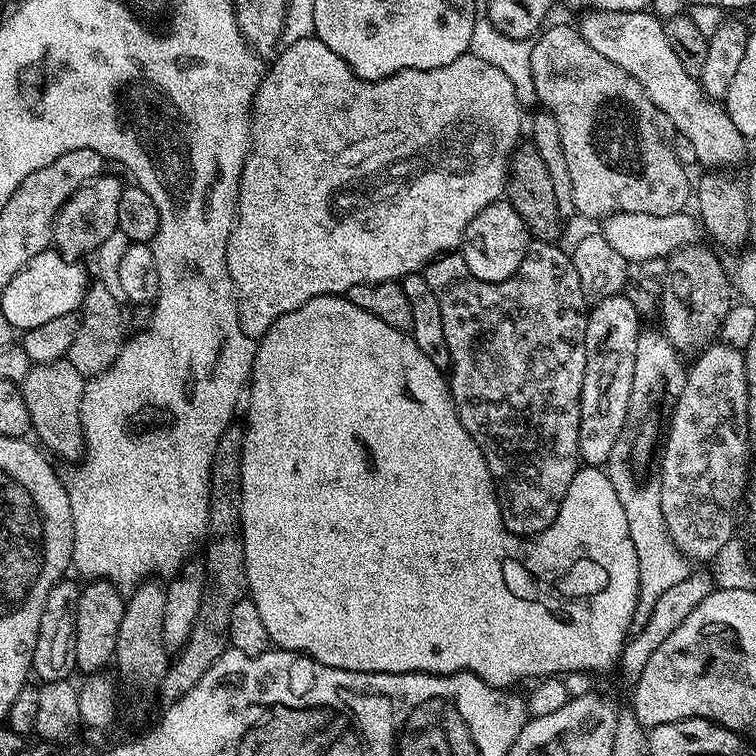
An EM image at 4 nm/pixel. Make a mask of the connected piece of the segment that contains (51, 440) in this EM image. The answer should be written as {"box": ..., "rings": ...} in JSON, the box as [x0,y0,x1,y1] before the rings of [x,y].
{"box":[19,358,86,462],"rings":[[[65,358],[49,364],[33,364],[30,374],[26,374],[23,384],[19,385],[22,398],[26,402],[26,410],[30,414],[31,431],[34,436],[36,432],[35,439],[39,447],[51,453],[57,461],[60,459],[76,462],[83,457],[84,431],[80,407],[85,383],[86,377],[78,374],[78,370],[74,370],[72,363]]]}

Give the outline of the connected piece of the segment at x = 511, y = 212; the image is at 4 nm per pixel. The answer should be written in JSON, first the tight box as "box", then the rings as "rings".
{"box":[458,198,530,282],"rings":[[[501,198],[486,206],[486,210],[482,210],[482,214],[466,226],[458,251],[474,278],[482,282],[502,282],[514,275],[518,266],[522,266],[529,243],[530,233],[522,218],[518,218],[518,210],[514,210],[507,199]]]}

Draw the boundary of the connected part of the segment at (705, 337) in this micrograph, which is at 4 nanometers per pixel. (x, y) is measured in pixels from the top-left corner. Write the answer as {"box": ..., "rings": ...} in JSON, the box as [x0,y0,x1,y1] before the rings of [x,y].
{"box":[660,242,734,354],"rings":[[[704,242],[688,244],[667,257],[668,275],[662,288],[664,305],[660,316],[664,319],[662,331],[680,354],[699,353],[717,339],[720,327],[732,308],[734,289],[729,269]]]}

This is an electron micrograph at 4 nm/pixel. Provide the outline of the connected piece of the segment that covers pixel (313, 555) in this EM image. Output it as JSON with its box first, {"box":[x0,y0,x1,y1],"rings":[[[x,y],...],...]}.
{"box":[242,294,639,689],"rings":[[[337,294],[334,296],[319,296],[310,298],[298,310],[290,310],[290,314],[282,314],[266,330],[264,336],[259,337],[256,346],[256,357],[252,367],[250,383],[246,389],[246,404],[248,400],[248,420],[244,424],[244,449],[242,450],[242,530],[244,531],[244,553],[246,554],[246,578],[248,586],[247,595],[258,606],[258,615],[262,618],[262,623],[266,626],[266,634],[269,641],[277,649],[286,652],[299,652],[318,662],[322,662],[331,668],[338,670],[350,670],[351,672],[430,672],[433,676],[450,676],[454,672],[469,672],[482,682],[486,682],[495,688],[511,689],[516,686],[519,680],[524,680],[527,676],[536,676],[532,678],[543,678],[546,676],[560,676],[567,672],[587,672],[597,674],[596,672],[608,672],[611,668],[615,669],[620,663],[620,655],[624,652],[624,646],[630,639],[630,631],[633,627],[633,620],[637,614],[639,606],[639,566],[638,553],[634,548],[633,539],[630,538],[630,529],[626,522],[626,513],[622,510],[622,505],[618,502],[617,491],[610,482],[610,478],[605,469],[600,466],[581,466],[574,474],[574,482],[570,482],[570,490],[558,510],[558,518],[546,530],[542,530],[539,536],[525,538],[515,536],[513,532],[508,532],[502,522],[500,513],[500,503],[496,497],[496,483],[492,480],[490,470],[486,466],[486,458],[482,450],[470,438],[466,426],[456,413],[456,407],[452,401],[452,391],[448,389],[448,381],[445,373],[412,340],[407,331],[386,326],[374,314],[366,314],[366,310],[358,310],[354,302],[350,302],[347,295]]]}

